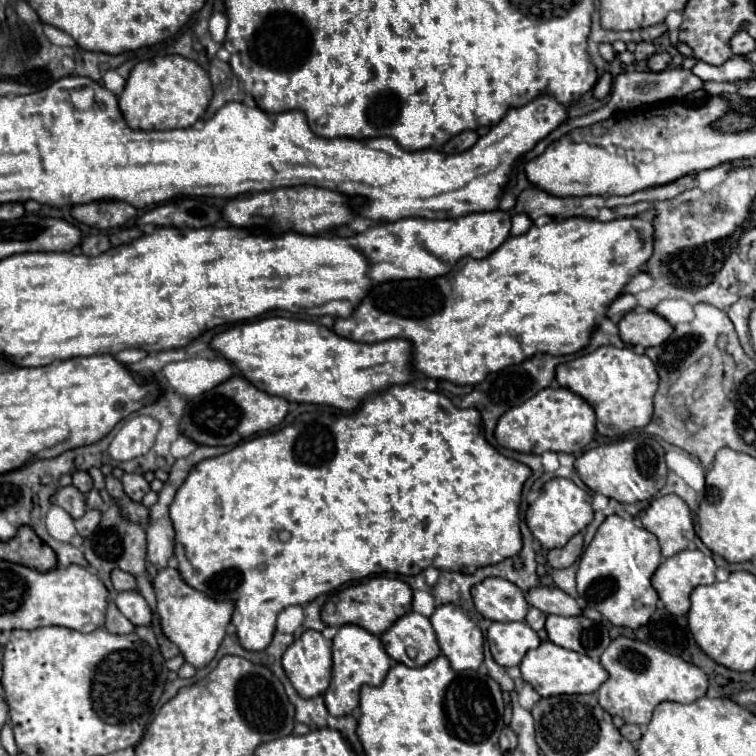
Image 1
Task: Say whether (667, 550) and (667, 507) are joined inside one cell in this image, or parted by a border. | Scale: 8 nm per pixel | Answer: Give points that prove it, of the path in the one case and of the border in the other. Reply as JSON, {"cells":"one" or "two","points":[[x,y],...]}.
{"cells":"one","points":[[676,544]]}

